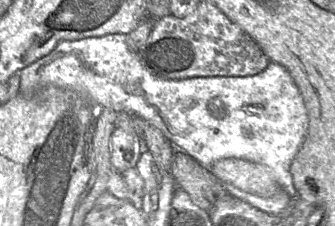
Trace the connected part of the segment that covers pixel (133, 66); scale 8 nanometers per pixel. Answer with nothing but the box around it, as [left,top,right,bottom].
[20,34,308,198]

